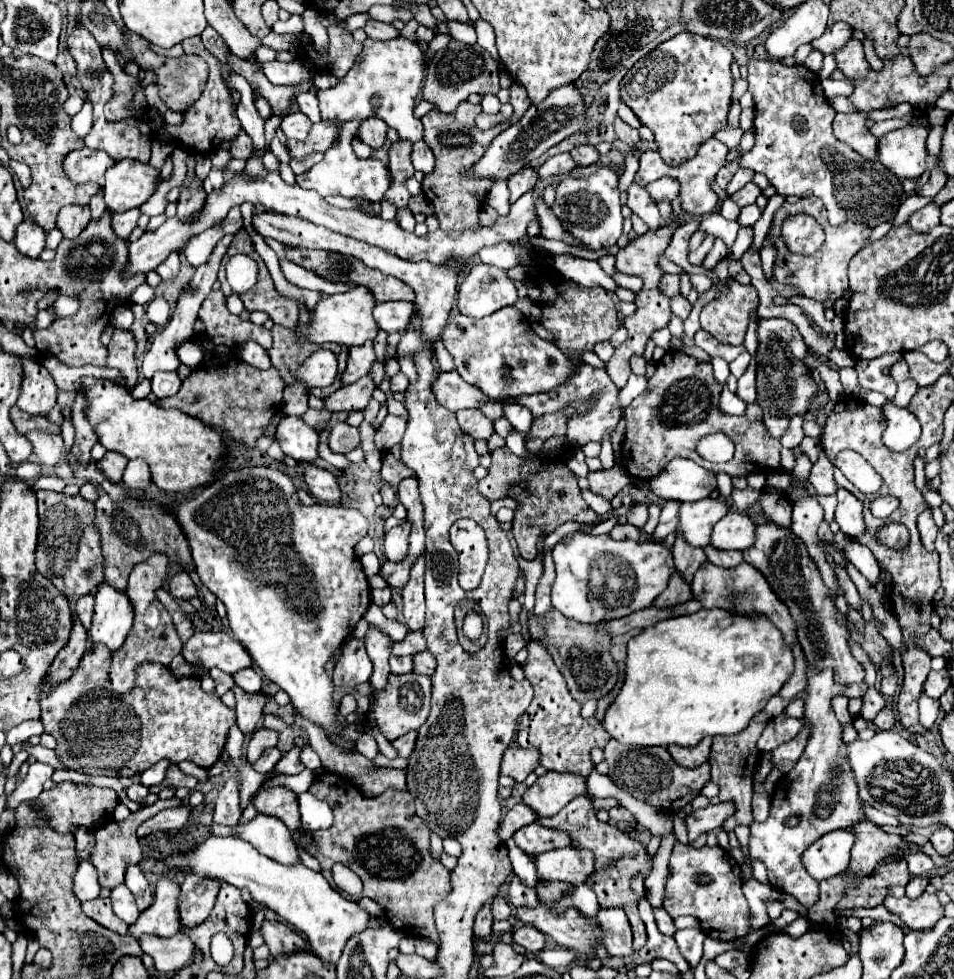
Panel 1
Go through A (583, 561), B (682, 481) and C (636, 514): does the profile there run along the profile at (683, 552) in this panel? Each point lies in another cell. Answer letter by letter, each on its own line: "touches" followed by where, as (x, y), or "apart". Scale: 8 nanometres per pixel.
A: touches (672, 559)
B: apart
C: apart

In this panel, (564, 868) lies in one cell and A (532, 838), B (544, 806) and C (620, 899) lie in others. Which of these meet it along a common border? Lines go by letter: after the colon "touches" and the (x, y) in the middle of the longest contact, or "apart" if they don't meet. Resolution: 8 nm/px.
A: touches (551, 848)
B: apart
C: touches (593, 859)

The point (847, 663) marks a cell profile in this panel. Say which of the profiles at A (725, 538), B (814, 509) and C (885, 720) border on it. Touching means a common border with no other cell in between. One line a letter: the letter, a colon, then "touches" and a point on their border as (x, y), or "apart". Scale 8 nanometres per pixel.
A: touches (754, 539)
B: touches (801, 539)
C: apart

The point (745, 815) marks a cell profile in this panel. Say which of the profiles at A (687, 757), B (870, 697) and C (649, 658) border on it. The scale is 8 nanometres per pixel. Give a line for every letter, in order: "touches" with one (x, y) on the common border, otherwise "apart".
A: touches (710, 749)
B: apart
C: touches (739, 730)

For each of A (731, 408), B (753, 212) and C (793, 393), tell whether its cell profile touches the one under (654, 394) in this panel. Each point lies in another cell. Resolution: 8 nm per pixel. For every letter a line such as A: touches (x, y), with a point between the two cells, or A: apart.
A: touches (728, 414)
B: apart
C: touches (762, 422)

